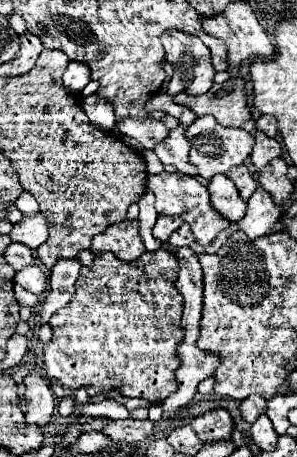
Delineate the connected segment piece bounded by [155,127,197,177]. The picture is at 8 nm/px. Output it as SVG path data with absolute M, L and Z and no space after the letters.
M183 127L173 129L169 137L155 147L155 153L163 165L173 165L179 173L197 177L197 171L189 163L189 141L183 135Z

